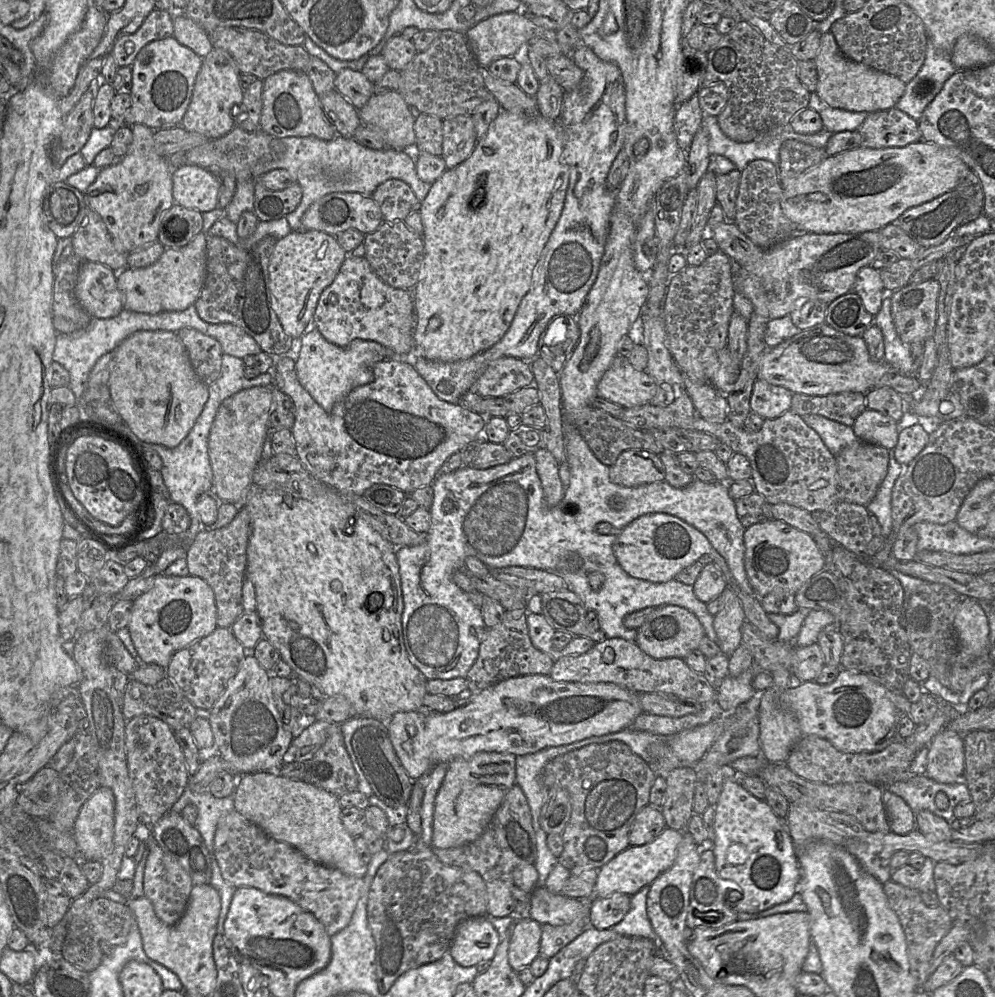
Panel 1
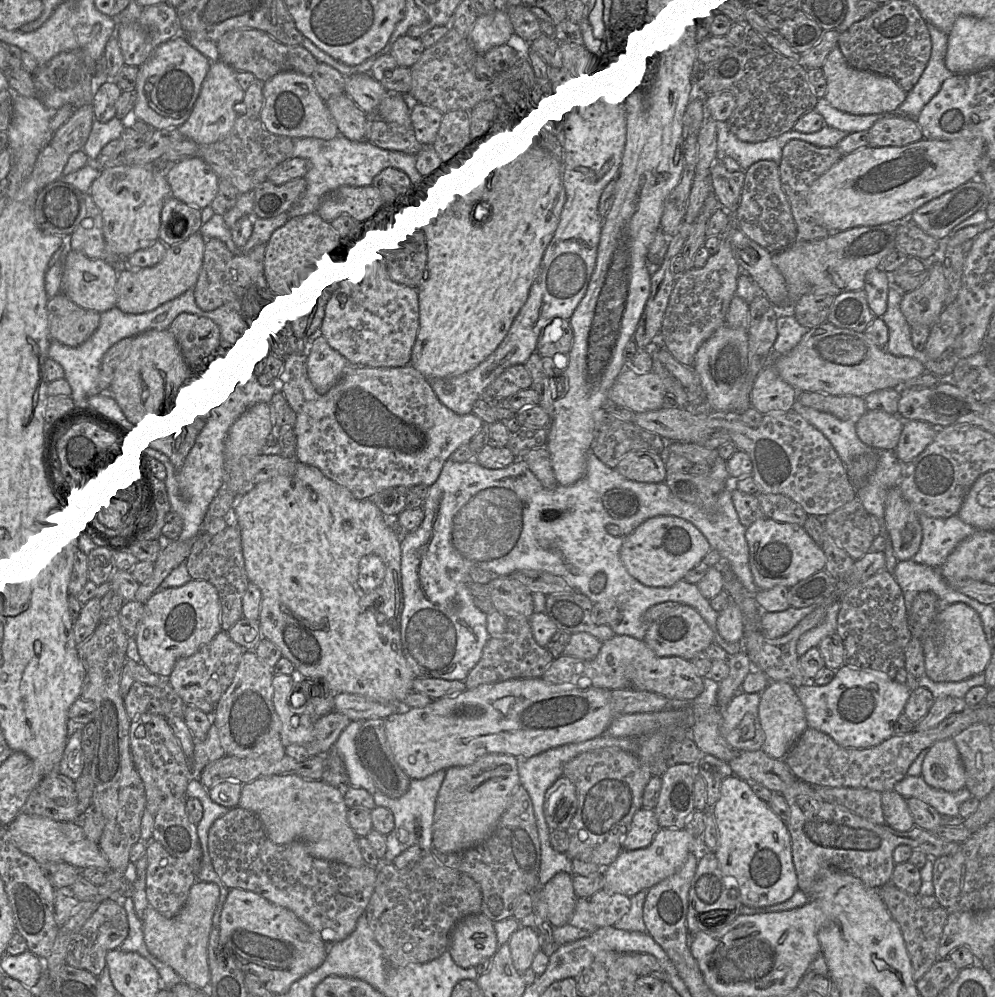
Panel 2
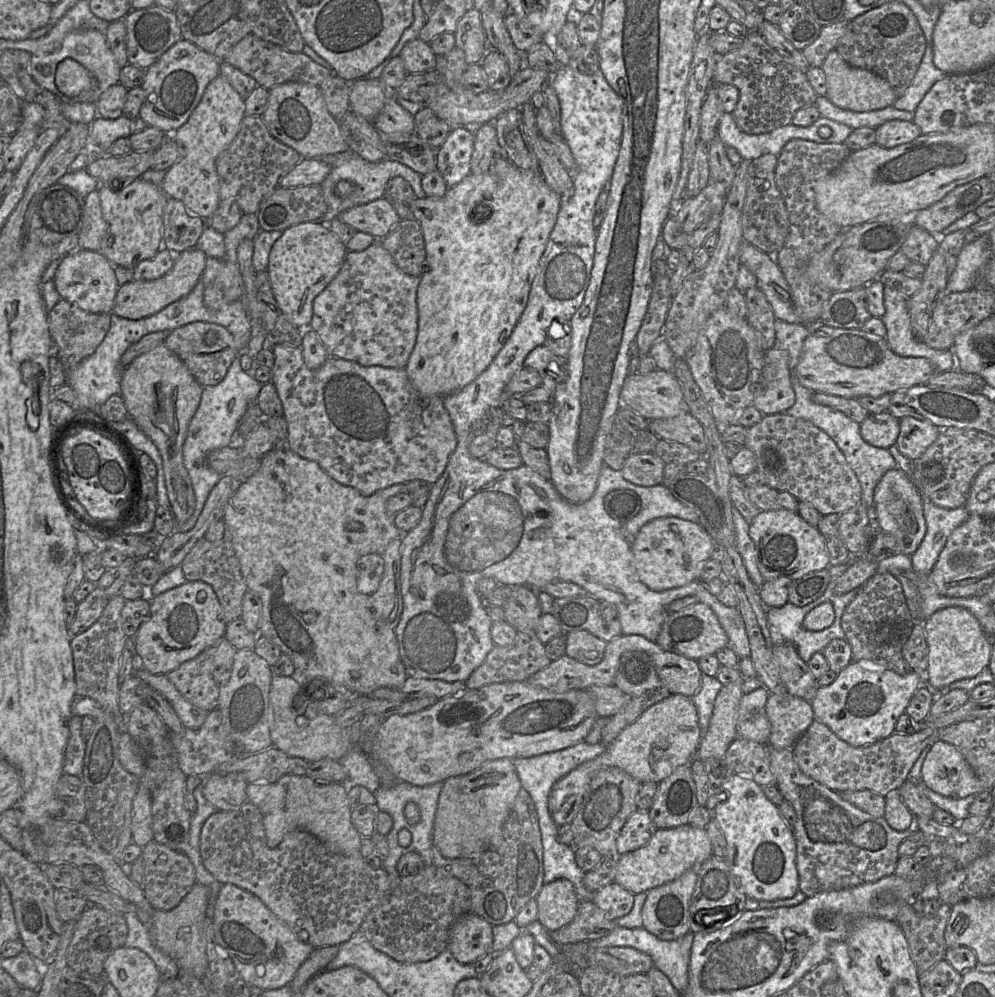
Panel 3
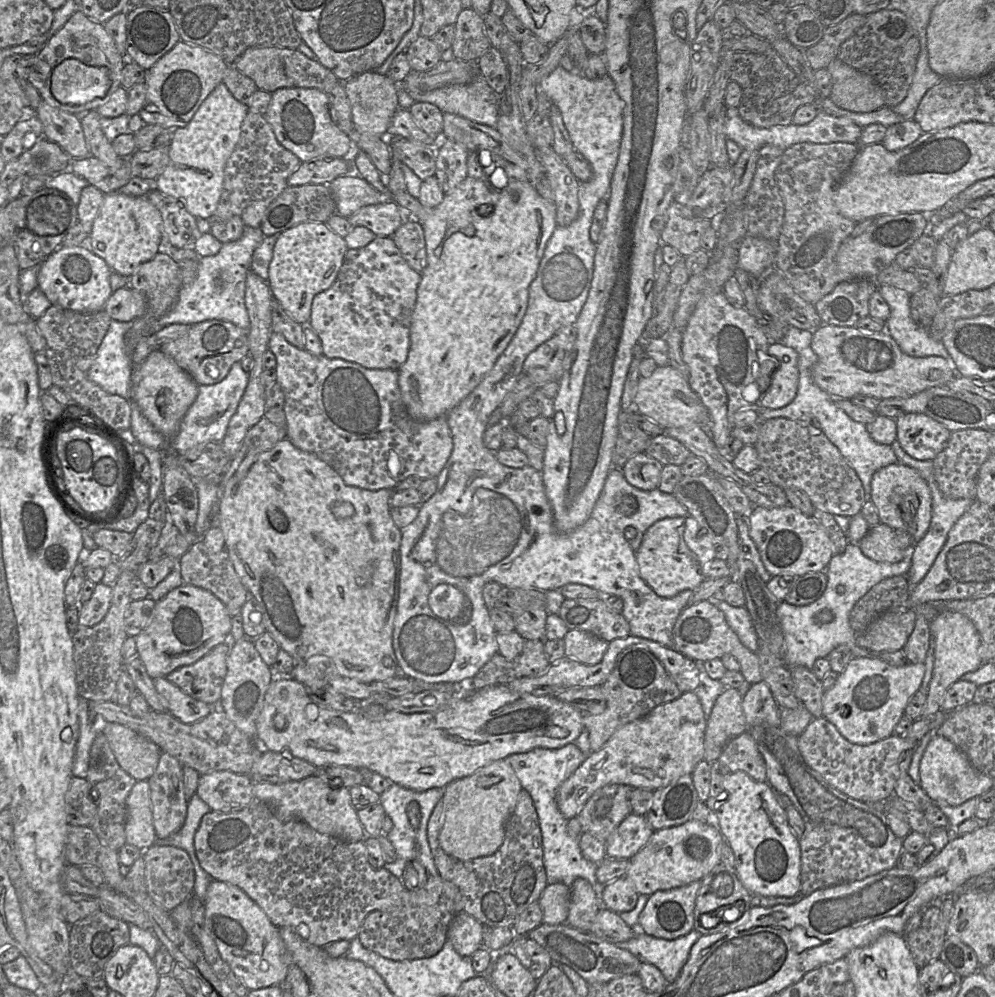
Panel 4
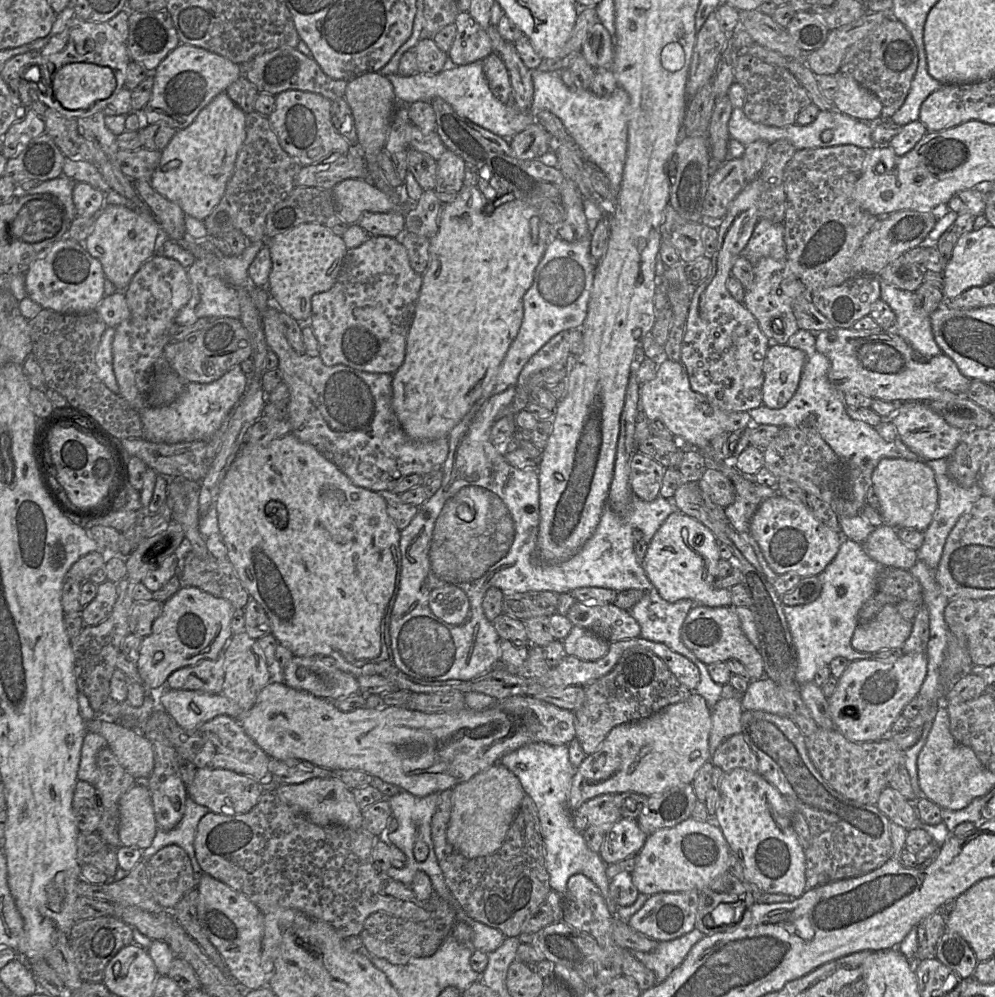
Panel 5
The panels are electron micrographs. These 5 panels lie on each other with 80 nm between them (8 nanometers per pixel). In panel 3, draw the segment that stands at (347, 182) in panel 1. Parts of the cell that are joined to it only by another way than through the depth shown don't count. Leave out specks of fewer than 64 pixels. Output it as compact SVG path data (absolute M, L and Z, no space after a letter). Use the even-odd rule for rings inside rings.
M351 149L345 152L327 155L323 158L315 159L323 159L331 167L329 174L320 184L322 194L326 202L327 211L323 219L319 222L326 223L328 227L329 222L338 217L343 211L384 197L386 184L391 178L395 176L403 177L410 184L417 198L422 199L427 197L421 185L422 176L400 162L384 159L377 163L371 163L358 156L358 154ZM341 180L348 180L354 185L353 192L345 198L340 198L335 193L335 186Z

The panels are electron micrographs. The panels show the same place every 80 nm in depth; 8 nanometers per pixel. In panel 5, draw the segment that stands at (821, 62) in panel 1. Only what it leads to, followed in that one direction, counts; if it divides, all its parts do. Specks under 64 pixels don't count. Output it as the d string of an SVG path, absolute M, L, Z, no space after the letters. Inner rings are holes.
M841 72L835 75L837 91L833 105L856 120L871 122L881 117L882 104L872 92Z

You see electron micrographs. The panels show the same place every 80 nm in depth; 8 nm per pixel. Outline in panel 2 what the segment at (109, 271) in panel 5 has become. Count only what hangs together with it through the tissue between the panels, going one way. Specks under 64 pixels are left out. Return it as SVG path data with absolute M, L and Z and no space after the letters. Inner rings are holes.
M152 165L104 167L89 193L102 214L106 245L119 260L126 260L159 240L161 211L164 202L171 196L171 188L166 175Z

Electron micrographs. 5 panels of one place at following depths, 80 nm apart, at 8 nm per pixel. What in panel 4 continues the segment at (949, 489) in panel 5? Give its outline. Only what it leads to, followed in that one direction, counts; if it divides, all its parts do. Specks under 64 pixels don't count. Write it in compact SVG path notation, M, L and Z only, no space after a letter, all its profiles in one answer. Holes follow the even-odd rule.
M897 439L891 444L891 447L896 457L898 458L899 463L902 463L908 467L915 469L919 473L919 475L927 482L932 496L932 514L929 528L924 537L920 541L915 543L909 552L909 556L911 559L911 567L906 577L910 586L915 587L918 583L920 583L923 580L923 578L930 570L936 557L942 550L947 540L948 533L950 532L952 527L959 520L959 518L970 508L975 499L950 499L945 497L939 490L935 481L932 461L922 461L912 458L902 449Z

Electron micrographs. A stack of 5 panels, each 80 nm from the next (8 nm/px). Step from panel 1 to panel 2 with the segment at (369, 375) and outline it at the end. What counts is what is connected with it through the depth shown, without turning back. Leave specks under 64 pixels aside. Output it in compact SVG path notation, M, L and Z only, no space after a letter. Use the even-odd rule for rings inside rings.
M316 329L302 339L302 353L308 377L319 394L327 393L351 365L347 358L333 349Z

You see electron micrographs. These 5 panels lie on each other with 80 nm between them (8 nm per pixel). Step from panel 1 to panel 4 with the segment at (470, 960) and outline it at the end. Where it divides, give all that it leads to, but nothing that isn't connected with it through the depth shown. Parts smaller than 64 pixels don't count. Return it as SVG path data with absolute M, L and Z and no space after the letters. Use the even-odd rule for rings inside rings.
M460 912L450 924L448 940L459 955L471 957L483 947L483 928L484 925L473 916Z

